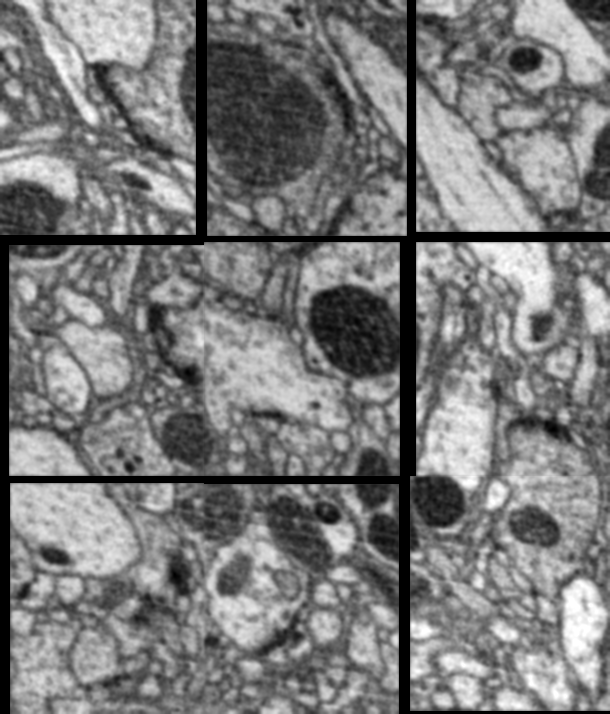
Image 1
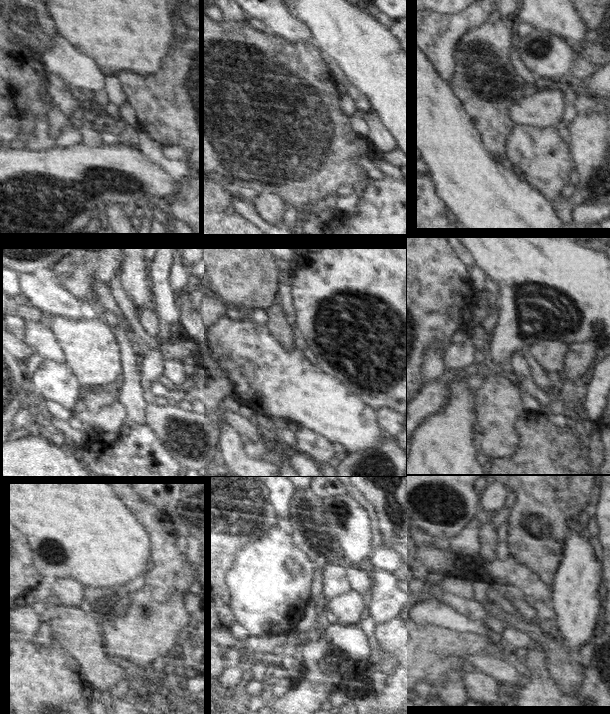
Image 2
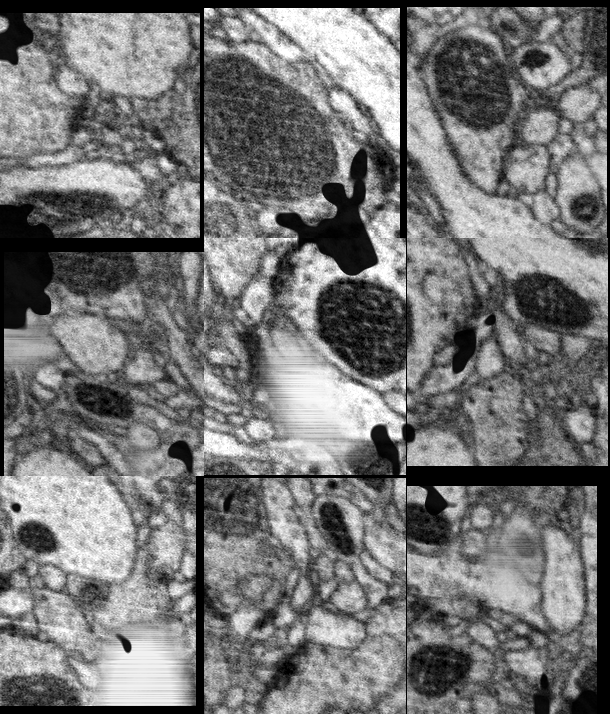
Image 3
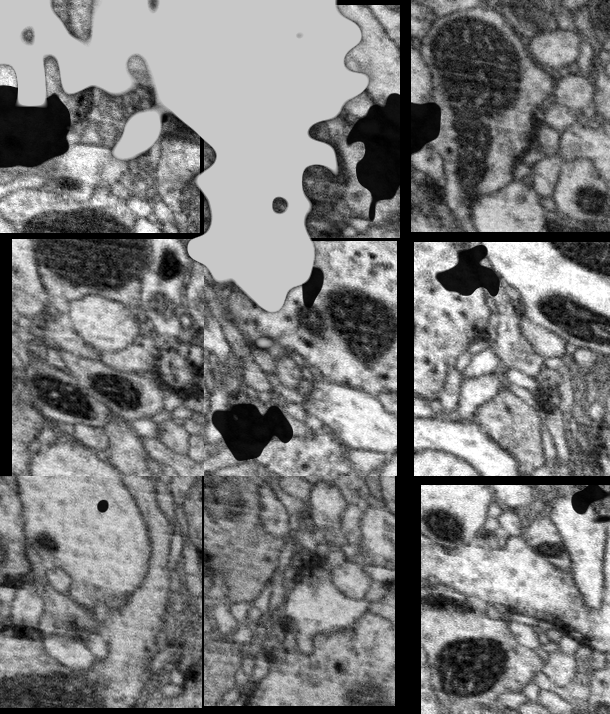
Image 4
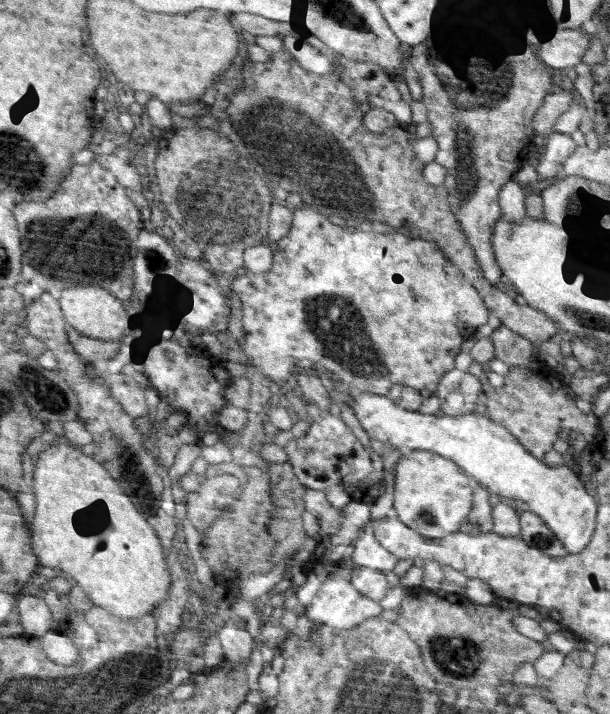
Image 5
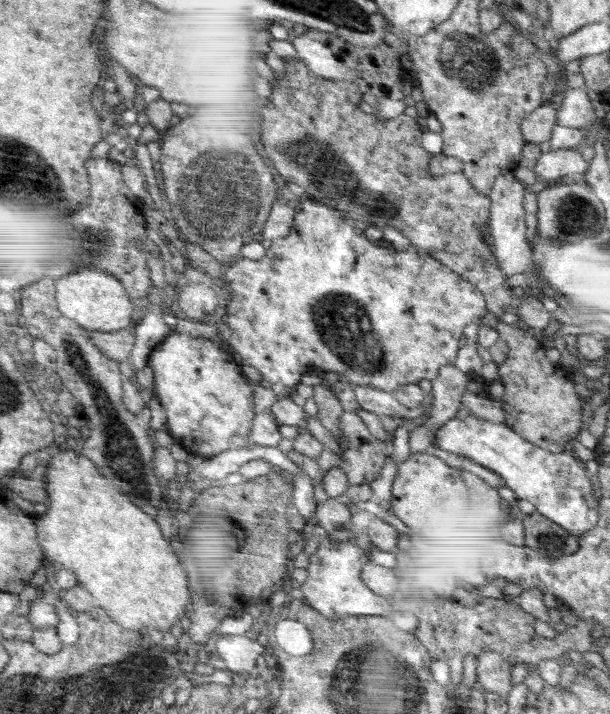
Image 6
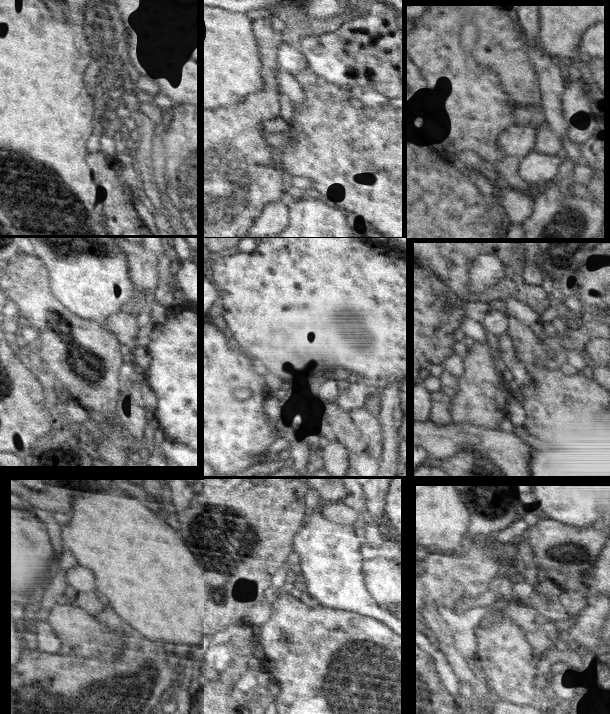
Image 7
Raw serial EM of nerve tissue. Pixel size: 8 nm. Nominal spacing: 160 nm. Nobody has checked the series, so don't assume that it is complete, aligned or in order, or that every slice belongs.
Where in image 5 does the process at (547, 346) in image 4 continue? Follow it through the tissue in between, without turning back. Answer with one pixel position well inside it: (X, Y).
(303, 127)

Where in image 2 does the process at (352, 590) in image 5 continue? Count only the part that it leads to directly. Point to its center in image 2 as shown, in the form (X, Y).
(349, 638)

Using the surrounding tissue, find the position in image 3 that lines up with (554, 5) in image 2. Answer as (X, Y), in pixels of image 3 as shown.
(540, 22)

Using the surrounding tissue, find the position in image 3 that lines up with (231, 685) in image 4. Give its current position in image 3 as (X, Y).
(242, 695)

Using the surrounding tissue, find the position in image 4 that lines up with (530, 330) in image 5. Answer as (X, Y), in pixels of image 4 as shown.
(537, 333)

